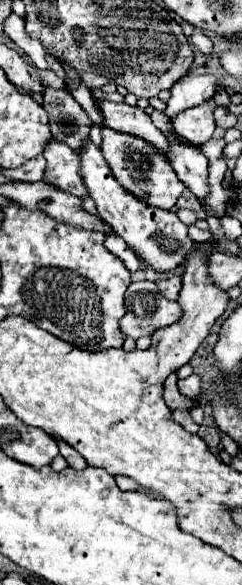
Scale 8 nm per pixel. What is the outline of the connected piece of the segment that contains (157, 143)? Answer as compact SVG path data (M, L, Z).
M99 102L99 108L101 108L101 114L109 128L143 138L145 142L153 144L153 148L157 148L157 152L161 152L161 156L169 162L169 140L161 130L157 130L153 126L149 114L145 114L141 108L129 106L125 102L121 102L121 104Z

